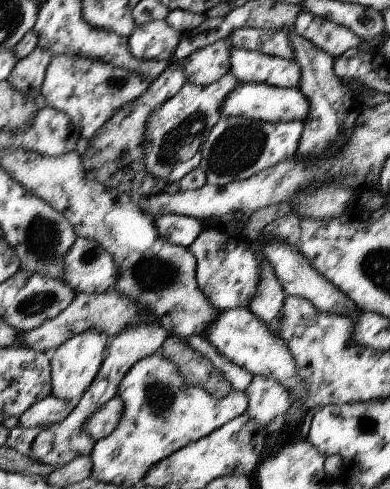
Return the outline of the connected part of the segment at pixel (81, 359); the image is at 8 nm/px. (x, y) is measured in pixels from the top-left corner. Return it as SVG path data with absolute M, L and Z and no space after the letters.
M96 331L74 335L62 343L51 357L52 394L62 400L79 399L89 389L106 355L108 337Z

